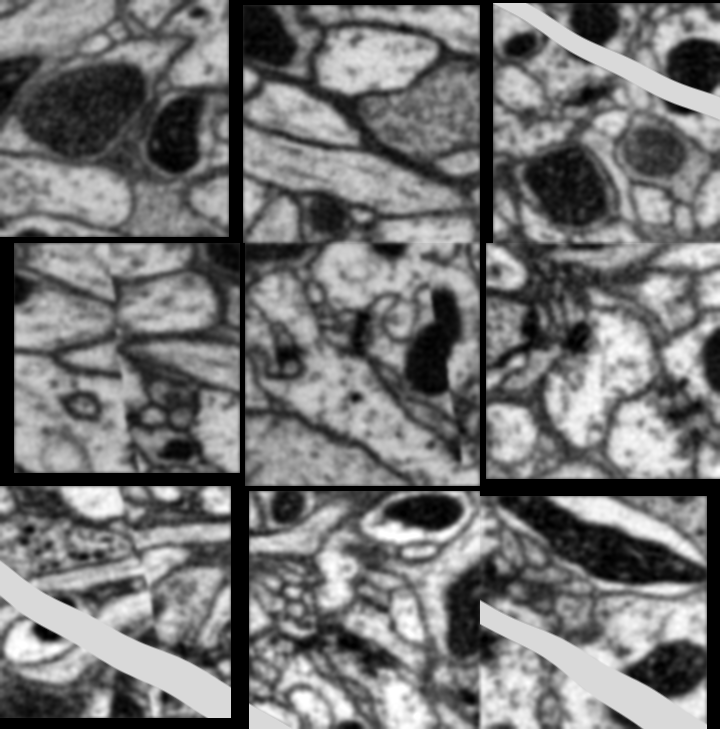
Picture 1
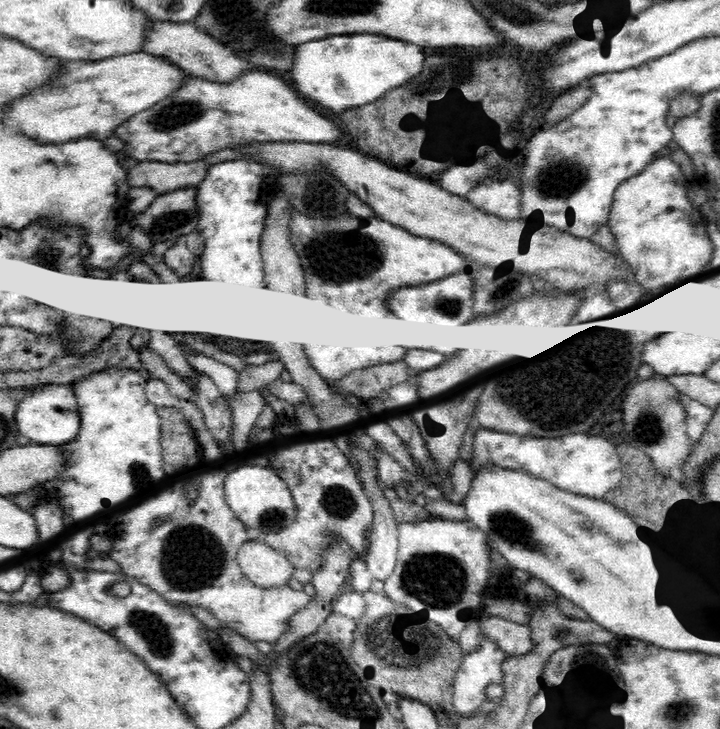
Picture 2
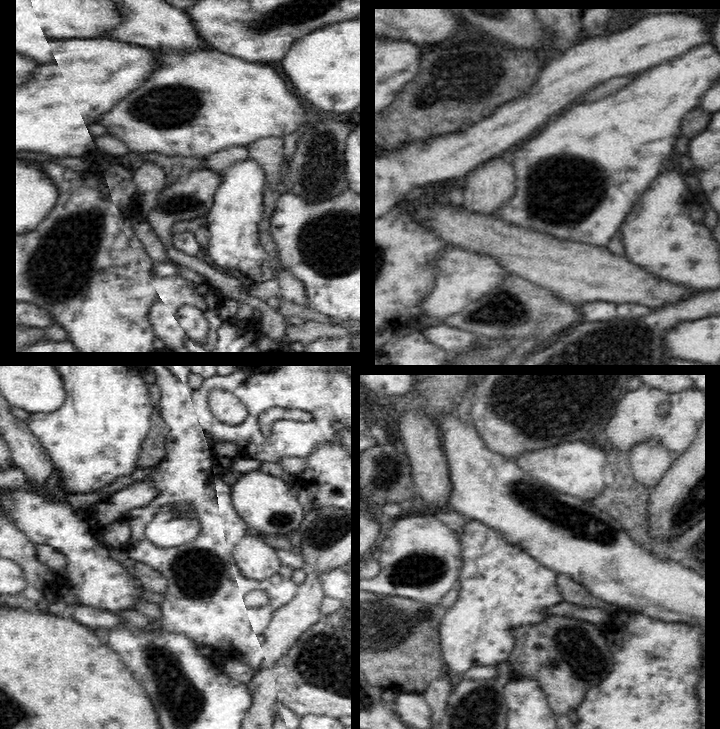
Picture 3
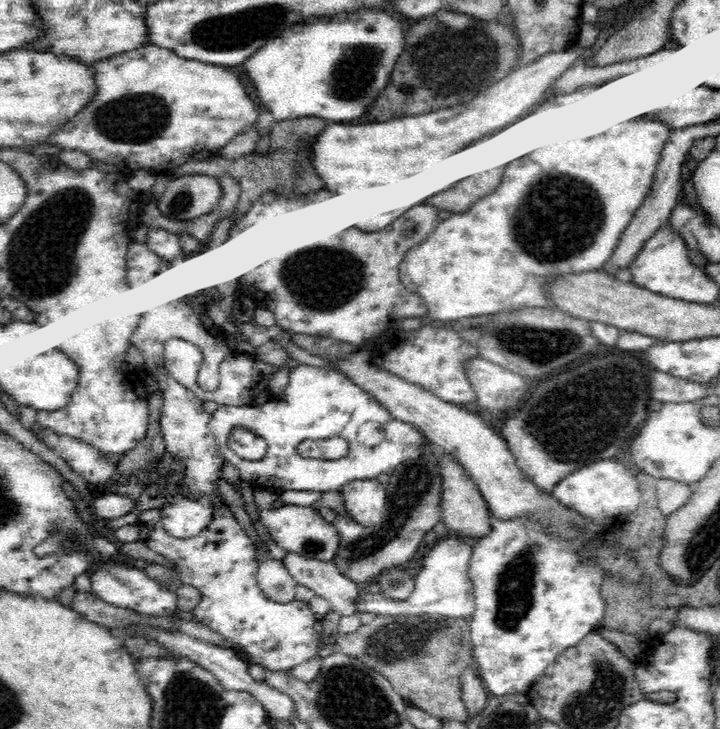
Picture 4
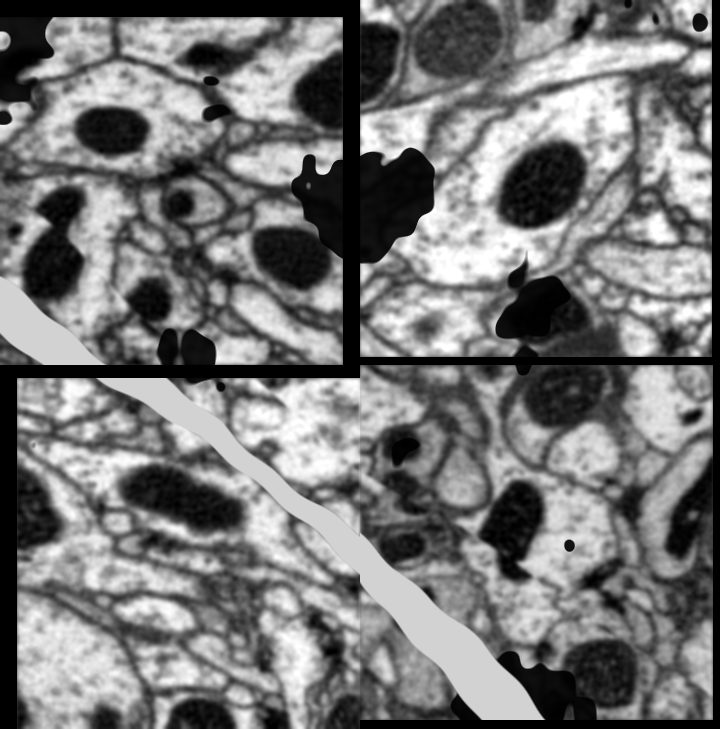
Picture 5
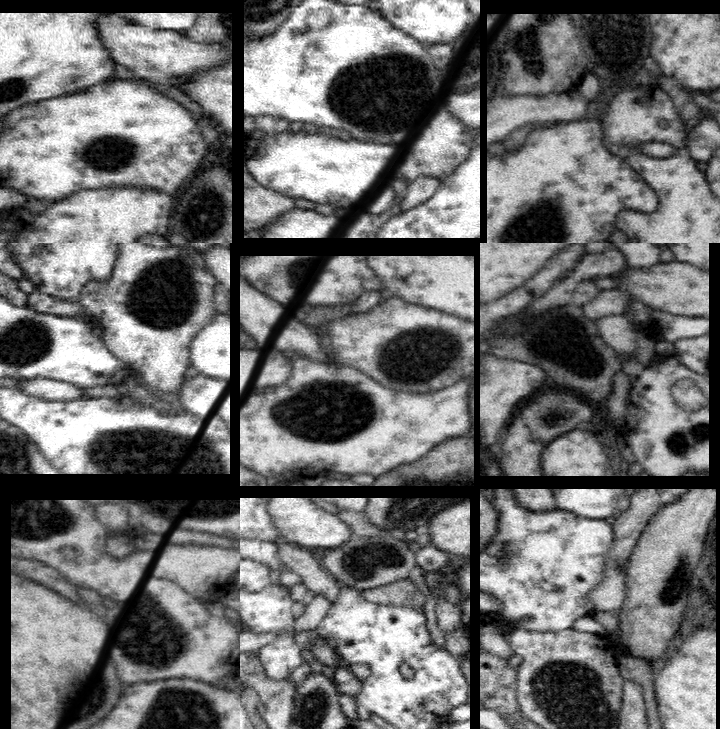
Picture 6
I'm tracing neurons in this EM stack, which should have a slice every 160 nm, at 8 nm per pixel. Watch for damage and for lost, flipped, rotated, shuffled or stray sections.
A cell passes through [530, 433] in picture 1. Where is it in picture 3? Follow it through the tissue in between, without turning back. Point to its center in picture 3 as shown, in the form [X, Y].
[487, 190]

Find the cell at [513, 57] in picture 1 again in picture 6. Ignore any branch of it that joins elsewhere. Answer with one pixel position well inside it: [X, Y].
[302, 523]

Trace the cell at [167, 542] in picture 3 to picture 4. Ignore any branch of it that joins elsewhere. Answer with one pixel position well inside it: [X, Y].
[183, 519]

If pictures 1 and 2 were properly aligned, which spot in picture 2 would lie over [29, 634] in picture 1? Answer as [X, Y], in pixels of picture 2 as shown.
[47, 416]

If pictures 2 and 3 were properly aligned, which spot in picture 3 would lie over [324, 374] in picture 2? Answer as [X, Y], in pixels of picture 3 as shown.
[330, 324]

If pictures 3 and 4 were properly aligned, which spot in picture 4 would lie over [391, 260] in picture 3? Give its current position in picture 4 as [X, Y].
[385, 271]

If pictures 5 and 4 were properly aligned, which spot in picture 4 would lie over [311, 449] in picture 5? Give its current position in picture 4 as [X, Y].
[287, 454]

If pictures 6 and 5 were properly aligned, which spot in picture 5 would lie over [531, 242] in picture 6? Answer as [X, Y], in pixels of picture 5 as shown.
[533, 209]

